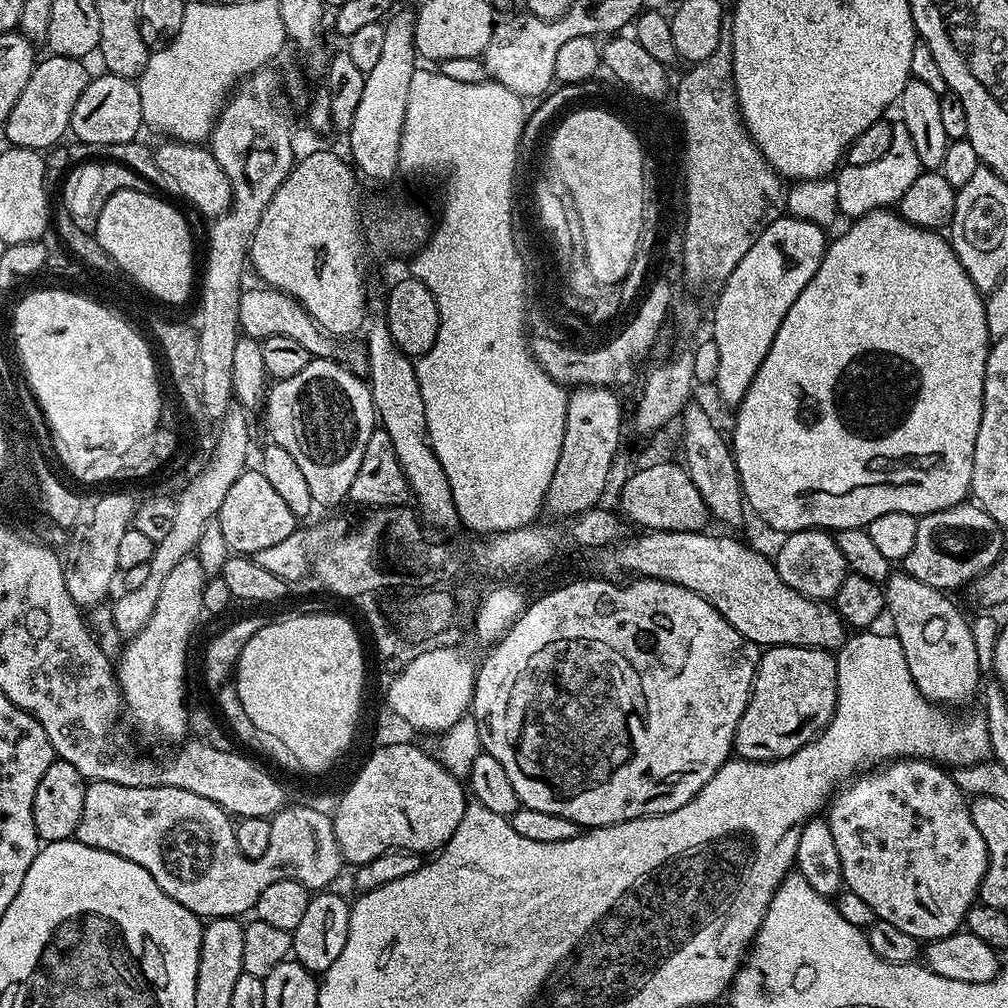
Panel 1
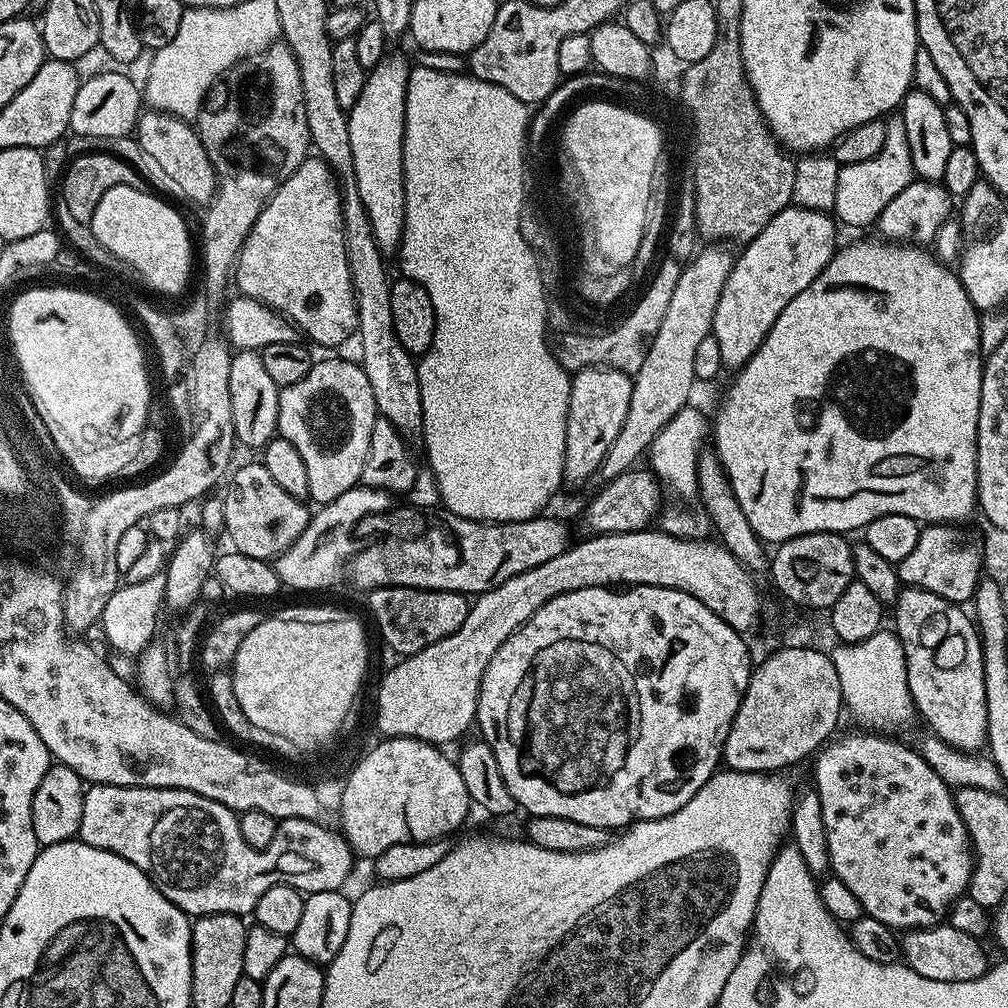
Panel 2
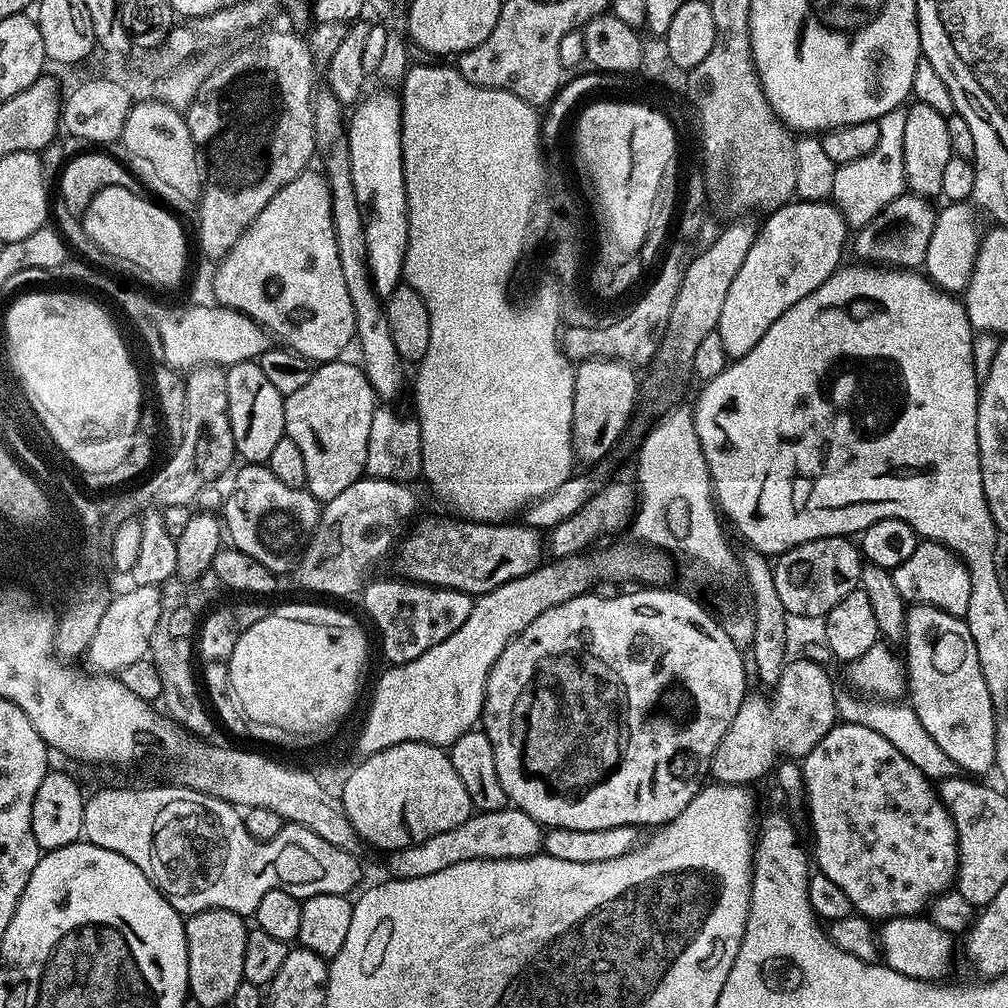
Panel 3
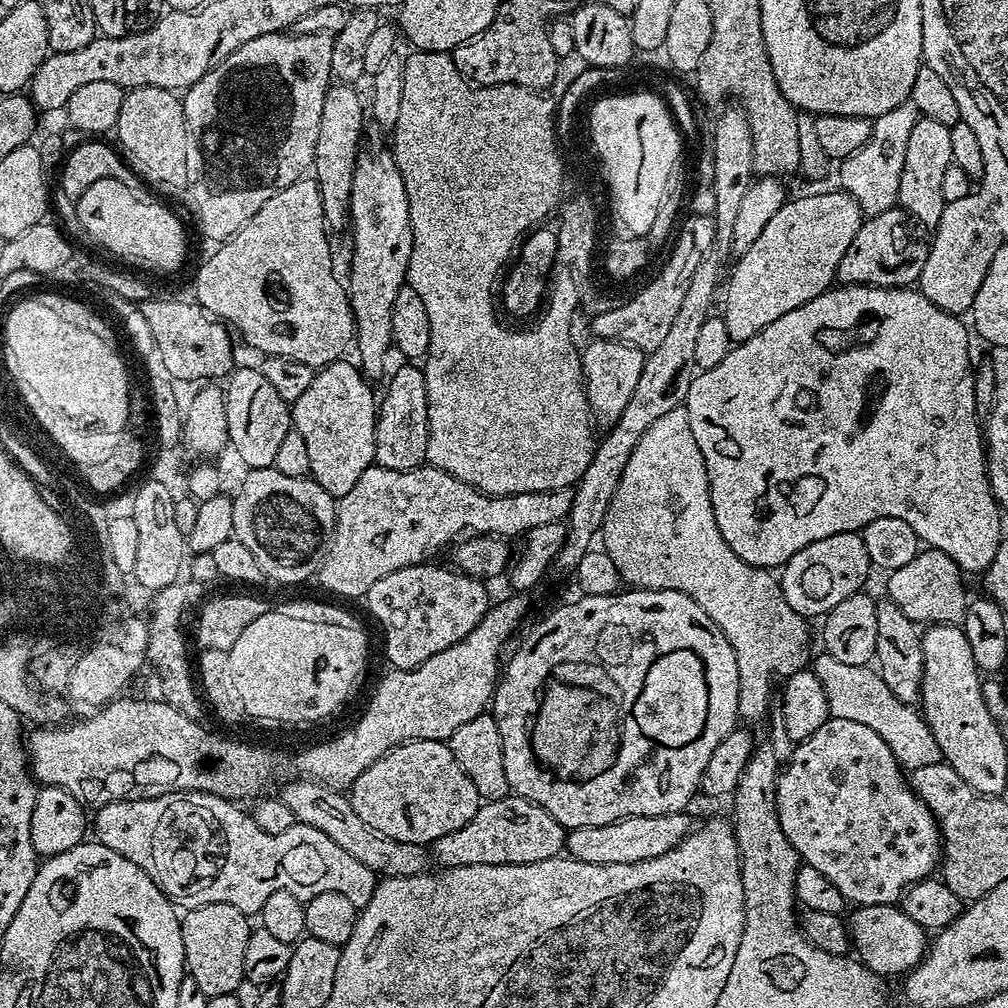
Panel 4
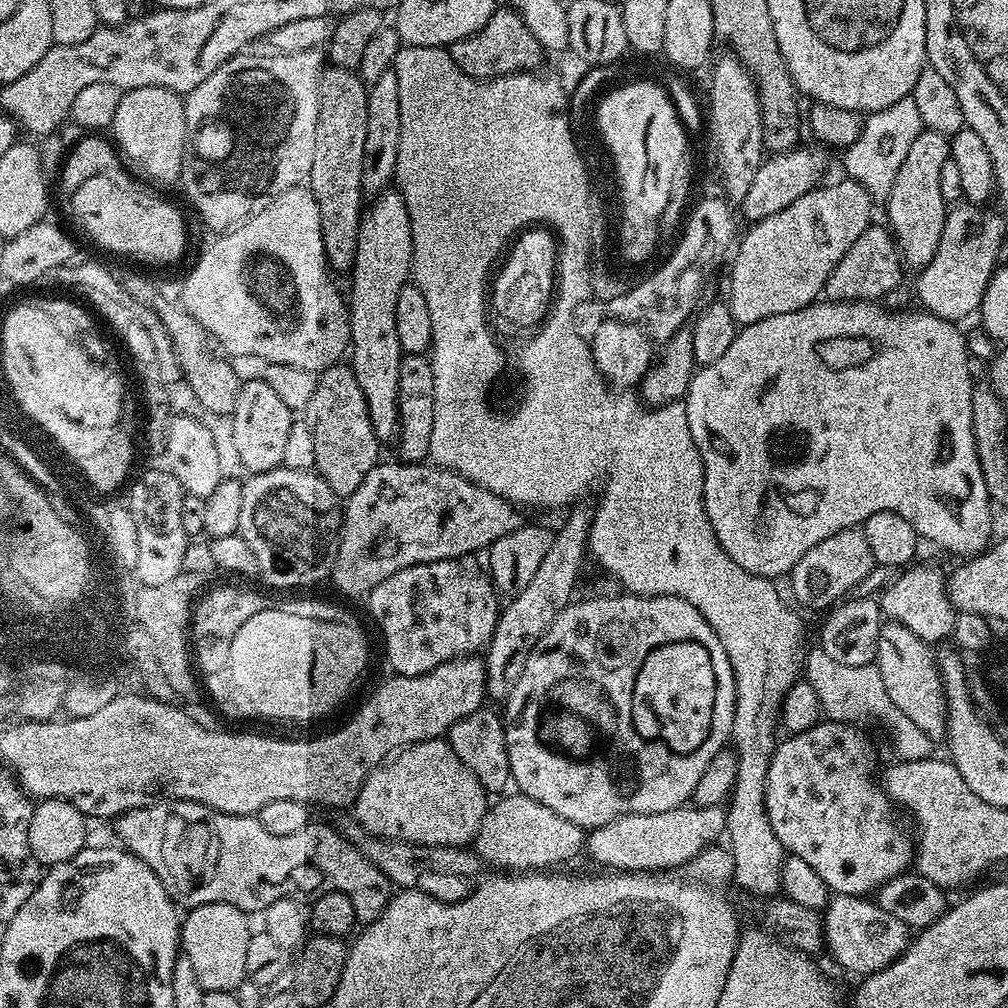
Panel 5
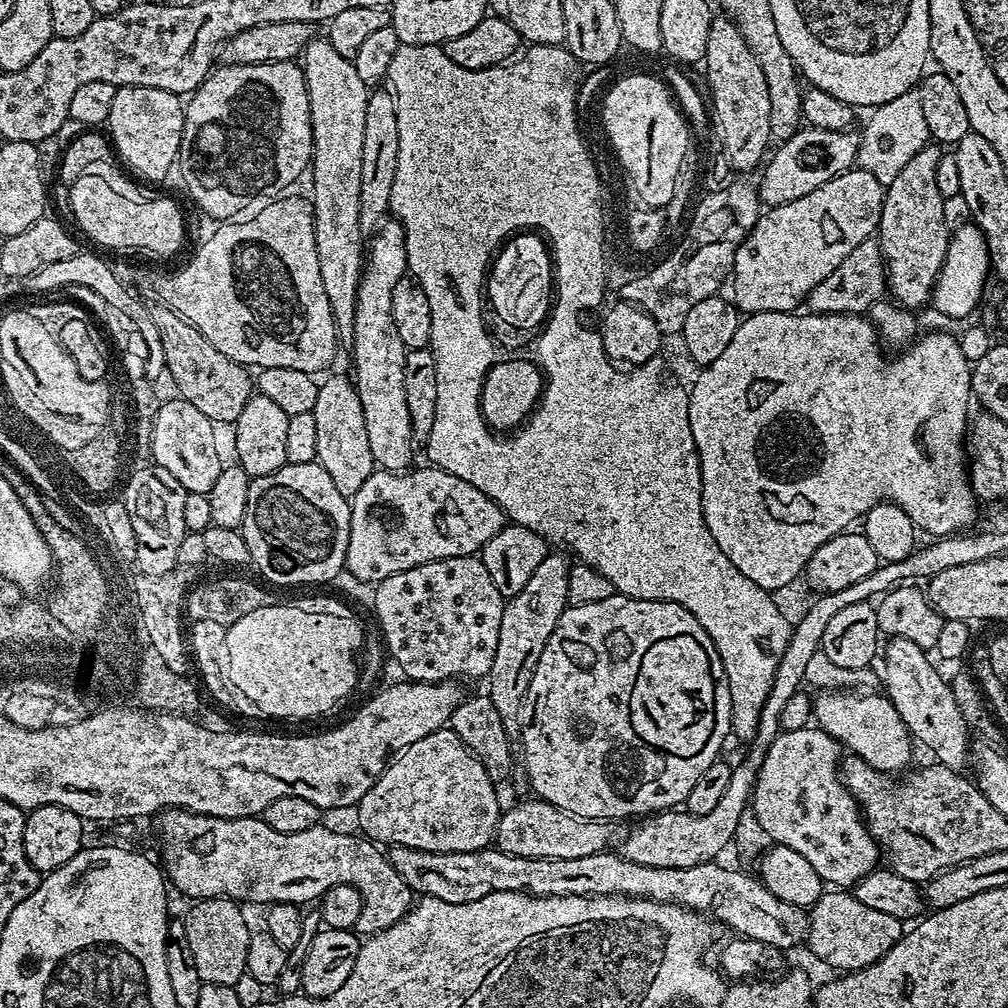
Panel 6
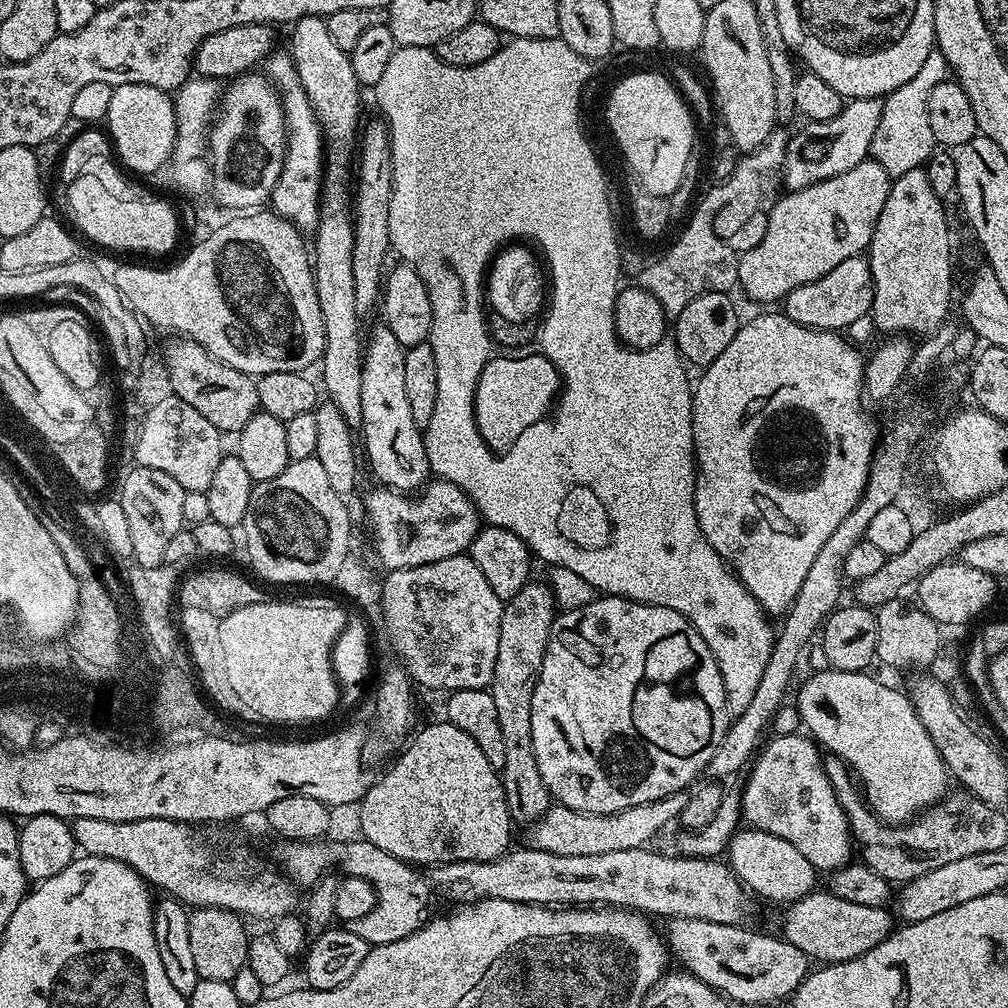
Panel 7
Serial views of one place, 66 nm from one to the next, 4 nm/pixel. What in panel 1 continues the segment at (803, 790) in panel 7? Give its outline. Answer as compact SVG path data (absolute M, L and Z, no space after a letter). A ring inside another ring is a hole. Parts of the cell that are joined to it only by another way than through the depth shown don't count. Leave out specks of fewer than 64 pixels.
M915 758L889 760L883 766L873 767L871 770L847 781L833 795L826 808L826 819L834 836L834 843L838 848L847 891L858 894L858 898L862 898L862 902L866 902L866 906L870 906L876 920L891 922L892 925L898 926L898 930L910 934L915 940L921 942L946 938L965 927L967 912L973 904L977 903L982 878L986 874L986 866L988 865L986 842L982 842L982 834L978 834L978 826L974 826L972 809L966 799L965 792L955 784L953 777L948 772L947 774L944 772L947 771L941 765L933 764L931 760L917 760Z

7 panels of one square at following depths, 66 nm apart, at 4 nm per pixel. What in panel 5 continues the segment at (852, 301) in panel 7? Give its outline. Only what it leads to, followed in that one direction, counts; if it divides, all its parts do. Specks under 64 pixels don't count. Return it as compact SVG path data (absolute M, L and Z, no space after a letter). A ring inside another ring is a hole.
M869 226L858 234L858 239L846 254L842 254L842 262L834 266L830 278L826 282L823 295L830 300L870 300L883 301L890 290L903 285L906 278L905 265L895 239L887 227Z

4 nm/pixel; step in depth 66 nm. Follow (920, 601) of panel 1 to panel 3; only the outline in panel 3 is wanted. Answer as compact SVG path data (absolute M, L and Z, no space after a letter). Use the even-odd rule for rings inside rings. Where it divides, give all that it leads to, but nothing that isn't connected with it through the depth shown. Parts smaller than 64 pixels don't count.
M913 604L909 607L908 613L906 614L906 626L904 627L904 639L902 642L904 646L908 646L908 660L906 656L906 696L910 701L910 707L914 714L916 714L919 721L922 722L923 729L930 734L931 738L934 738L935 742L938 742L938 746L940 746L942 751L956 764L957 769L959 769L961 773L971 774L976 778L983 777L983 772L989 771L991 773L996 767L994 734L996 733L996 718L998 713L996 707L992 704L990 690L986 690L986 678L982 678L982 666L978 666L978 650L974 650L974 638L970 638L967 620L955 616L954 614L948 614L946 610L938 610L938 606Z

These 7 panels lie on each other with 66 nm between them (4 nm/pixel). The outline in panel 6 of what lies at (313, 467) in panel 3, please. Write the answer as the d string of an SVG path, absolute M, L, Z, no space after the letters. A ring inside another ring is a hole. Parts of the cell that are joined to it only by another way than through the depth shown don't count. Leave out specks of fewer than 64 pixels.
M332 376L320 384L318 402L314 402L312 413L318 429L316 459L326 474L330 474L334 486L338 486L338 494L350 498L362 490L362 482L370 478L374 471L374 461L370 454L370 441L366 439L366 418L362 418L362 402L358 402L355 383L345 376Z

